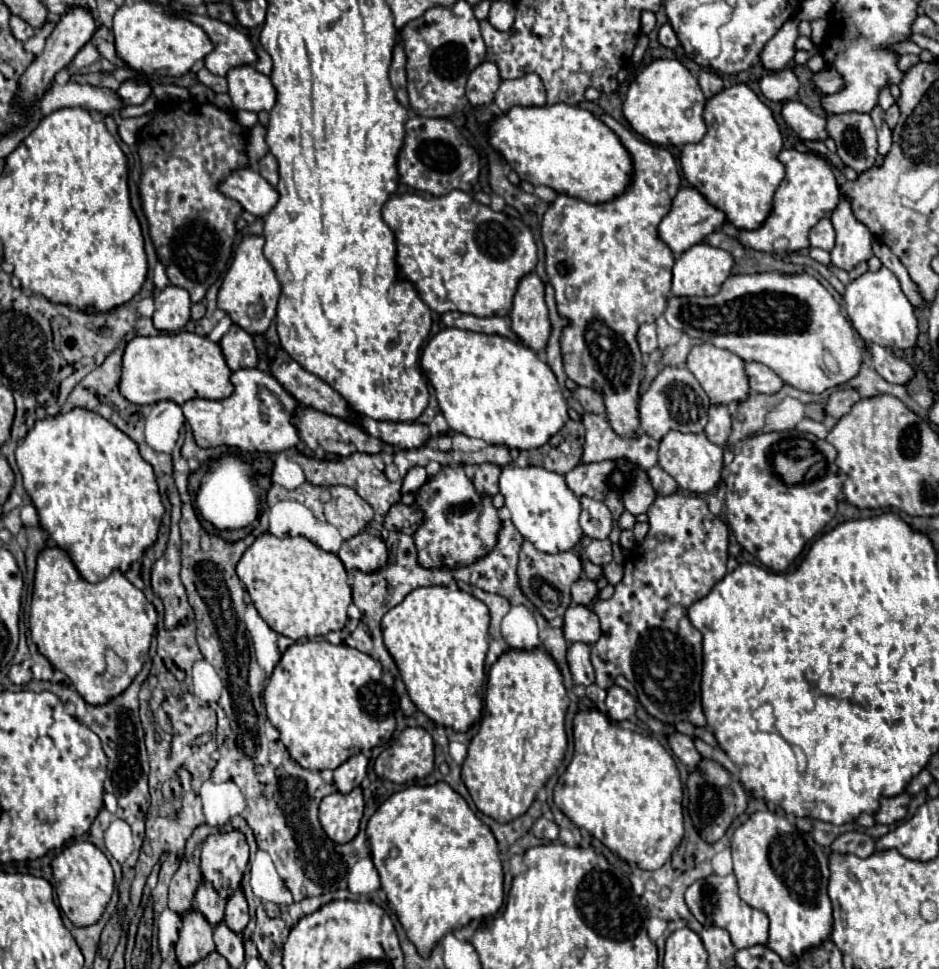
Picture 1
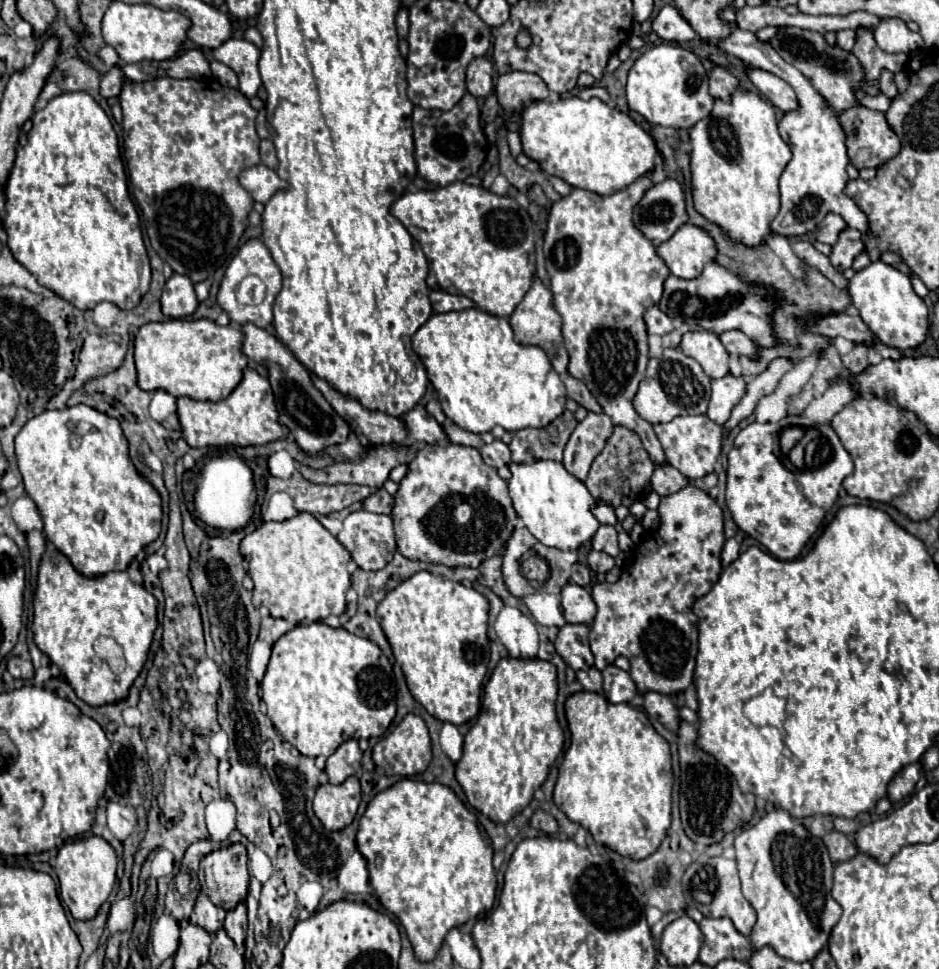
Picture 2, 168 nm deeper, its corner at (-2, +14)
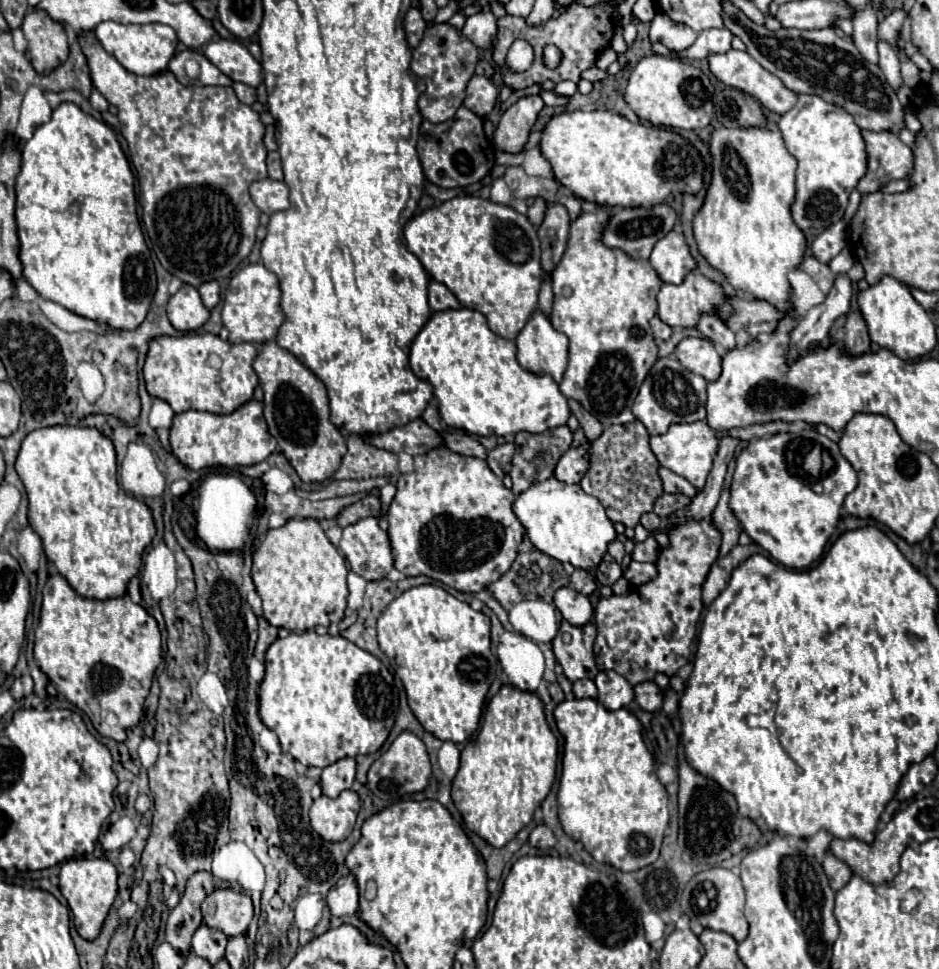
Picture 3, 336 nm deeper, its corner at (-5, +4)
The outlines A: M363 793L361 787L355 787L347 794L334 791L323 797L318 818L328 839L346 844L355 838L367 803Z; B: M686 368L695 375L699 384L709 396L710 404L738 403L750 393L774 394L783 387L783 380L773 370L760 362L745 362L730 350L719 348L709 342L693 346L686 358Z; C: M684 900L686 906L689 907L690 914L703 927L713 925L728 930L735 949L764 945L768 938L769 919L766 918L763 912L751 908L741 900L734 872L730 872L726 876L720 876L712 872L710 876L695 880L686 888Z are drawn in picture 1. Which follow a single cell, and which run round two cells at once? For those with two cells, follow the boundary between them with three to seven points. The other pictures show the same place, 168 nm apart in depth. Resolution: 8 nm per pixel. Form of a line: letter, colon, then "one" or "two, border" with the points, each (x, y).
A: one
B: two, border (745, 362), (744, 373), (750, 392)
C: one

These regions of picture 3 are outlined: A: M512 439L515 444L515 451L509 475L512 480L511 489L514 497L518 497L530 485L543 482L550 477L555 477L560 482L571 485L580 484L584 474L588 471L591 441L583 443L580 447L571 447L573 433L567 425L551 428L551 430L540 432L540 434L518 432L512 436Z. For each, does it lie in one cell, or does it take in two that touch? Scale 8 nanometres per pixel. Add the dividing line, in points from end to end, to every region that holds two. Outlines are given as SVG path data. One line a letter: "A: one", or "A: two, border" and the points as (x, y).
A: two, border (571, 447), (557, 460), (553, 476)

